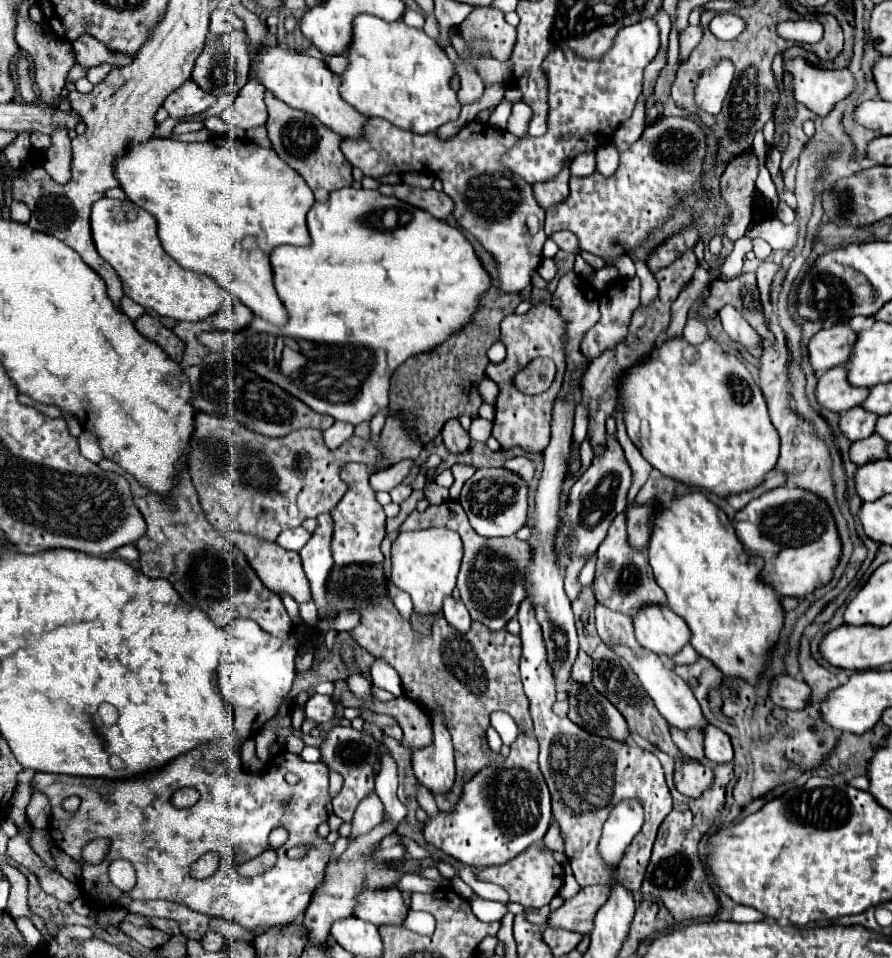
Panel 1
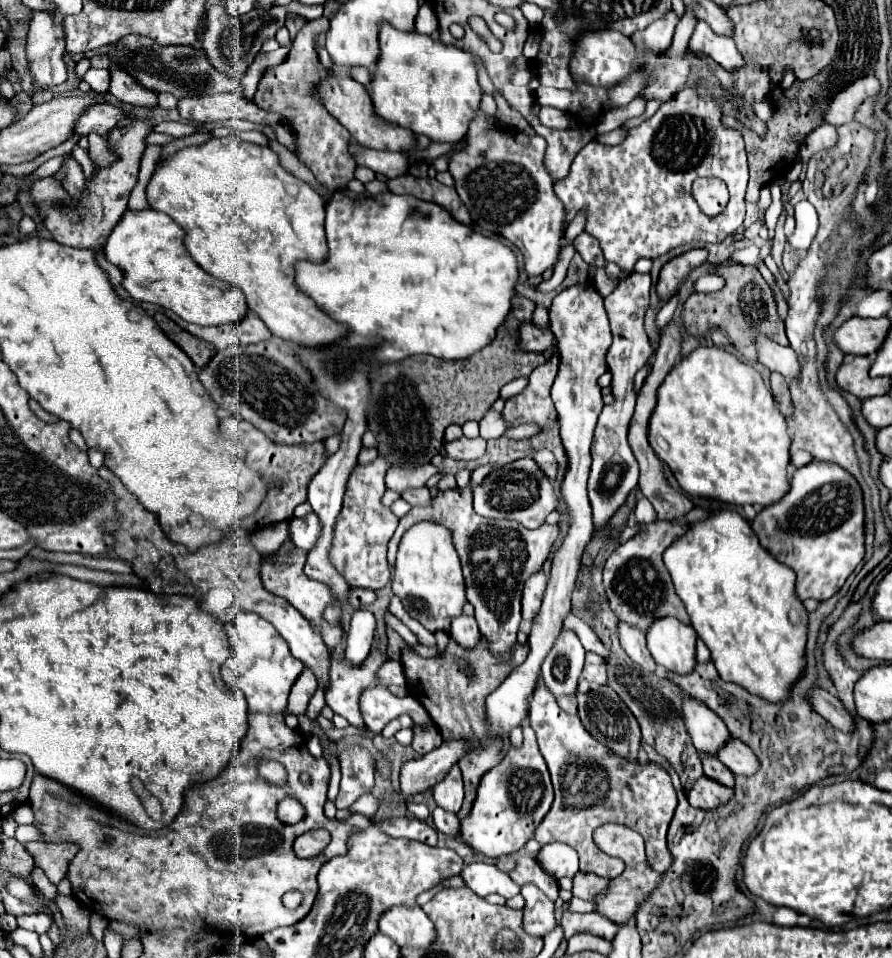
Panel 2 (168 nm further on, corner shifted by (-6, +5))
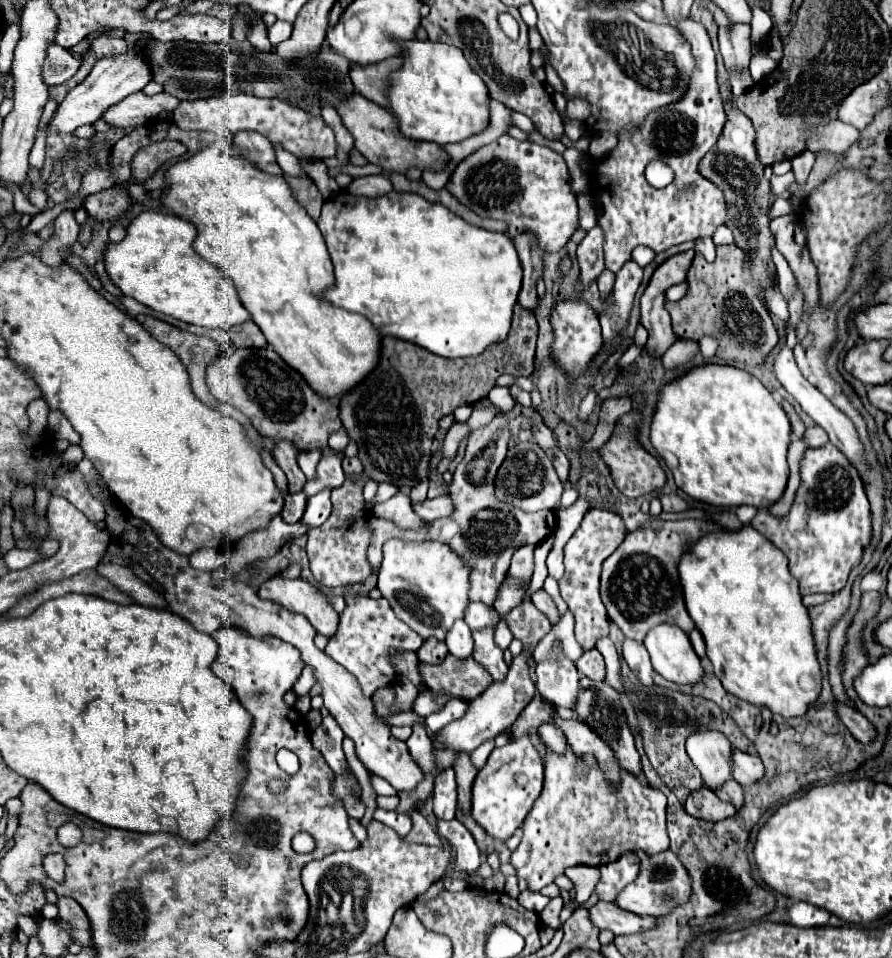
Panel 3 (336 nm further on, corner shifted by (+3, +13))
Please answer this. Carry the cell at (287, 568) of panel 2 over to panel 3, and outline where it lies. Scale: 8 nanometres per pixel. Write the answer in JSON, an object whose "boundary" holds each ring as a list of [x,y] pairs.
{"boundary":[[[274,574],[262,582],[258,596],[306,616],[316,632],[326,638],[336,632],[338,612],[332,608],[326,594],[304,578],[286,578],[282,574]]]}

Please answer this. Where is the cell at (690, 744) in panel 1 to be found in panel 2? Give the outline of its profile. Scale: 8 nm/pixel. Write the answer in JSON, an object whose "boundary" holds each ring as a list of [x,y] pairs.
{"boundary":[[[701,754],[701,760],[703,760],[703,770],[705,770],[705,776],[707,778],[715,778],[715,782],[723,782],[723,786],[727,788],[733,788],[735,784],[735,776],[731,774],[729,768],[725,768],[717,756],[705,756]]]}

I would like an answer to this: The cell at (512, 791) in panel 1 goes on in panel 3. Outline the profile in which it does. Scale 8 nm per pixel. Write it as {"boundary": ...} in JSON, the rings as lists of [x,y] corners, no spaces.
{"boundary":[[[528,734],[510,740],[502,748],[494,748],[494,752],[486,760],[484,768],[478,772],[472,786],[472,812],[470,812],[472,818],[488,836],[496,840],[508,840],[516,832],[516,828],[522,826],[528,810],[540,796],[542,780],[544,780],[542,758],[534,748],[534,744],[530,742]]]}

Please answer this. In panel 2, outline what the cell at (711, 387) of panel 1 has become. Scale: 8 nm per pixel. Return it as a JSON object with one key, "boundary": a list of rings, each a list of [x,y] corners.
{"boundary":[[[701,346],[673,366],[659,388],[657,406],[649,420],[649,444],[671,468],[679,486],[691,496],[733,506],[759,504],[765,508],[789,492],[787,466],[791,438],[787,434],[787,422],[761,374],[721,348]]]}

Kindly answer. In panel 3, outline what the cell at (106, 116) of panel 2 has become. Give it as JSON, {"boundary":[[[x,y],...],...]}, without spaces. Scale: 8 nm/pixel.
{"boundary":[[[142,92],[130,94],[118,104],[110,106],[104,110],[102,120],[110,126],[118,128],[130,128],[130,126],[142,126],[148,120],[156,118],[164,110],[174,110],[178,106],[178,98],[172,98],[170,94],[156,94],[156,96],[146,96]]]}

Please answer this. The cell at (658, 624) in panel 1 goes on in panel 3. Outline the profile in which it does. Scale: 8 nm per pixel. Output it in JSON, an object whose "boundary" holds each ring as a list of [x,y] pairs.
{"boundary":[[[658,624],[646,634],[644,646],[650,654],[654,670],[666,680],[692,684],[702,678],[704,670],[700,666],[700,658],[682,628],[674,624]]]}

